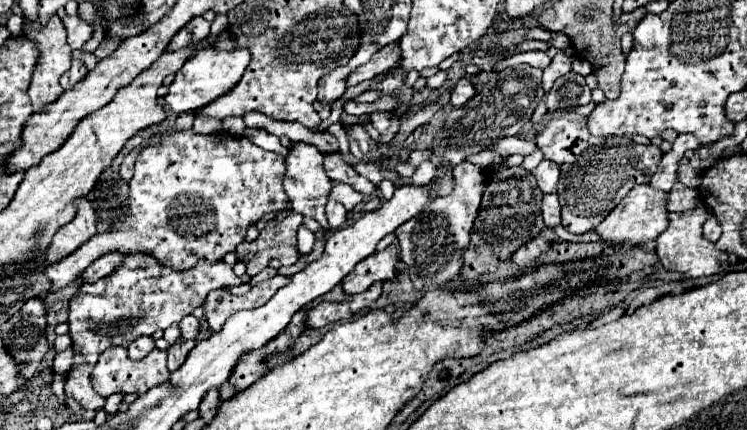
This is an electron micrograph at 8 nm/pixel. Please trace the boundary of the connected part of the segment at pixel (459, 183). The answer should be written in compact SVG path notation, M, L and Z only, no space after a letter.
M465 161L455 165L453 181L455 187L449 195L433 197L431 205L425 207L421 215L415 215L395 231L399 241L401 261L409 267L411 281L419 291L435 289L439 285L445 285L451 277L459 275L463 263L463 251L469 245L469 235L481 205L483 191L489 183L489 173L483 167Z

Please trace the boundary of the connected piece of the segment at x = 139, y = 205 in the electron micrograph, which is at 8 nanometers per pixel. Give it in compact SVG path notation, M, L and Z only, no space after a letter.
M179 131L165 135L157 145L143 147L135 161L135 175L129 183L131 191L127 199L125 221L109 227L105 233L97 233L81 249L61 259L59 263L49 265L45 269L45 275L53 281L51 291L67 287L95 259L113 251L121 251L127 255L135 253L151 255L165 267L171 267L173 271L187 271L189 267L195 267L199 259L207 261L223 259L227 253L235 251L239 243L245 241L245 233L251 223L259 221L263 215L281 211L285 207L287 203L287 195L283 191L285 172L286 163L283 155L265 151L241 135L235 137L225 131L215 135L199 135L193 131Z

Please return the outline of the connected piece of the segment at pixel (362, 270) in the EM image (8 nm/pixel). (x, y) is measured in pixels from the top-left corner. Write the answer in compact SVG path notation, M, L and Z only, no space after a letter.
M389 245L385 251L369 255L369 259L363 259L343 281L341 287L347 295L361 293L369 289L377 281L387 281L395 277L395 263L399 261L397 245Z

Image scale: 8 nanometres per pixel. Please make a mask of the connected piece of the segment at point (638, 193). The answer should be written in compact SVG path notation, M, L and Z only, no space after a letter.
M641 183L641 185L633 187L633 191L629 191L629 195L625 195L625 199L607 215L607 219L597 227L597 233L601 235L601 239L605 243L619 247L619 251L615 251L615 253L627 253L631 247L639 247L641 243L653 241L669 225L667 199L669 199L669 195L665 191L653 189L645 183Z

